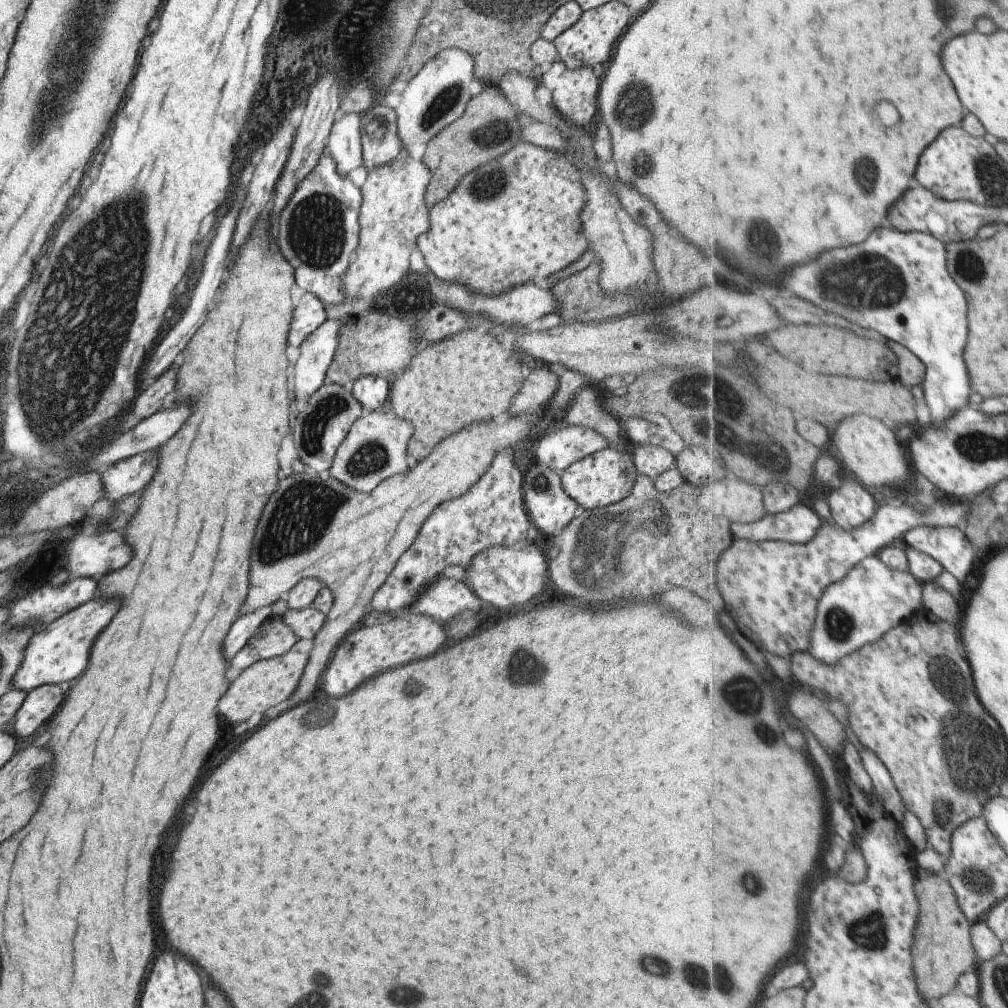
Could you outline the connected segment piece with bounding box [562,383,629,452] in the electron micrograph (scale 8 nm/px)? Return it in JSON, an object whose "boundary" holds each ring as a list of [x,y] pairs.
{"boundary":[[[588,383],[575,394],[575,398],[568,403],[564,410],[564,426],[583,426],[607,440],[607,447],[625,452],[628,434],[620,429],[609,410],[603,406],[603,400]]]}

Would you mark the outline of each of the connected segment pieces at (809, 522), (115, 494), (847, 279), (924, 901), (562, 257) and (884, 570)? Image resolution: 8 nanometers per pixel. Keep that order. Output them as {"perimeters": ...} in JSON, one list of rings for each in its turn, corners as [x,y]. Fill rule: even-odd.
{"perimeters":[[[[795,505],[791,510],[774,516],[767,516],[751,526],[733,524],[734,536],[747,542],[791,542],[807,543],[822,528],[822,518],[812,510],[812,506]]],[[[143,452],[133,458],[121,460],[101,474],[103,496],[111,502],[117,502],[123,496],[141,490],[153,472],[155,472],[153,452]]],[[[889,225],[879,226],[877,230],[873,230],[873,233],[870,234],[865,242],[853,244],[847,246],[847,248],[829,249],[829,252],[823,252],[819,258],[795,266],[789,274],[779,274],[779,278],[783,278],[783,282],[779,282],[779,286],[776,288],[779,288],[779,293],[782,295],[795,294],[795,296],[799,296],[799,298],[803,298],[803,300],[807,300],[807,302],[812,302],[815,306],[823,307],[823,310],[827,310],[827,312],[833,312],[833,314],[839,316],[847,314],[847,318],[859,318],[859,322],[863,322],[863,326],[873,326],[873,328],[881,332],[883,336],[886,336],[890,340],[895,340],[895,342],[899,342],[899,344],[903,344],[903,346],[907,346],[911,352],[919,356],[919,358],[925,362],[925,366],[927,366],[927,374],[925,375],[925,382],[922,388],[926,403],[930,409],[929,423],[933,428],[941,428],[941,426],[947,424],[957,412],[961,412],[963,408],[969,406],[973,386],[971,386],[971,376],[969,376],[969,372],[967,372],[969,368],[967,368],[967,363],[965,362],[965,358],[963,358],[963,352],[966,350],[970,334],[970,322],[968,319],[969,306],[966,291],[962,289],[962,286],[959,286],[958,282],[955,282],[953,275],[950,273],[945,242],[923,231],[901,232]]],[[[922,869],[917,873],[915,890],[921,906],[921,918],[915,932],[914,967],[918,973],[919,992],[931,1005],[942,996],[957,992],[959,978],[980,963],[972,942],[973,922],[963,914],[954,887],[939,873]]],[[[522,140],[497,160],[465,174],[441,202],[429,209],[428,229],[417,237],[416,247],[424,260],[422,265],[436,278],[459,282],[473,294],[495,296],[527,280],[544,283],[550,274],[569,266],[587,250],[579,220],[583,204],[585,192],[579,174],[566,156]]],[[[870,556],[859,562],[847,578],[831,584],[818,606],[818,621],[811,632],[811,654],[833,666],[841,658],[853,654],[875,640],[881,640],[893,626],[925,609],[923,585],[911,572],[887,566],[880,557]]]]}

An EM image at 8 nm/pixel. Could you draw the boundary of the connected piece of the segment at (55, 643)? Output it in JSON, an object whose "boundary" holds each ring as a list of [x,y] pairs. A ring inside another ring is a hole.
{"boundary":[[[91,598],[85,604],[76,606],[35,630],[35,634],[29,638],[29,644],[23,650],[23,660],[13,674],[11,688],[28,693],[43,684],[61,684],[71,678],[77,678],[87,664],[87,652],[95,634],[113,618],[115,610],[115,600]]]}

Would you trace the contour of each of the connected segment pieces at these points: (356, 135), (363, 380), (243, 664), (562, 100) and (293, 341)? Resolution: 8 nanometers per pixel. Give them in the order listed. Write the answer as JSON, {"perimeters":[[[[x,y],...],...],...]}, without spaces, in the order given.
{"perimeters":[[[[349,113],[335,117],[327,137],[325,151],[335,162],[337,172],[345,178],[349,176],[351,170],[363,166],[358,115]]],[[[384,375],[361,376],[350,385],[353,398],[361,404],[363,413],[384,408],[388,398],[388,385]]],[[[269,616],[259,624],[245,646],[229,660],[231,668],[245,670],[254,662],[281,656],[295,644],[297,638],[279,616]]],[[[555,60],[549,65],[546,72],[541,73],[541,84],[551,91],[552,107],[565,120],[581,127],[597,113],[597,95],[600,78],[593,74],[591,67],[568,69],[561,62]]],[[[303,293],[293,312],[293,320],[289,326],[289,336],[287,336],[291,359],[294,359],[297,354],[301,341],[326,320],[325,308],[326,305],[315,295]]]]}

